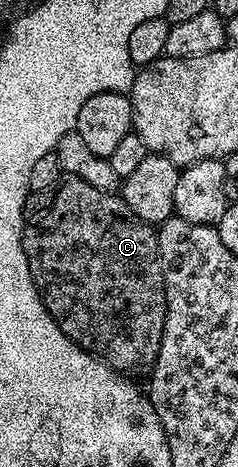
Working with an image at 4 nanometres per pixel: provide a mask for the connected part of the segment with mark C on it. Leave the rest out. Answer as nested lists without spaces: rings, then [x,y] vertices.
[[[69,174],[63,175],[61,180],[48,186],[48,190],[33,193],[27,199],[26,209],[22,211],[22,249],[28,258],[28,266],[34,279],[34,289],[38,291],[38,297],[44,302],[48,314],[52,314],[56,326],[64,330],[68,339],[79,344],[81,348],[85,348],[87,352],[93,352],[95,356],[105,360],[117,372],[131,378],[138,378],[141,372],[146,374],[153,369],[160,350],[166,317],[166,287],[162,273],[162,260],[158,256],[158,234],[151,225],[138,220],[136,214],[132,214],[130,207],[122,201],[121,195],[96,190],[96,186],[88,186],[88,182],[80,178]]]

